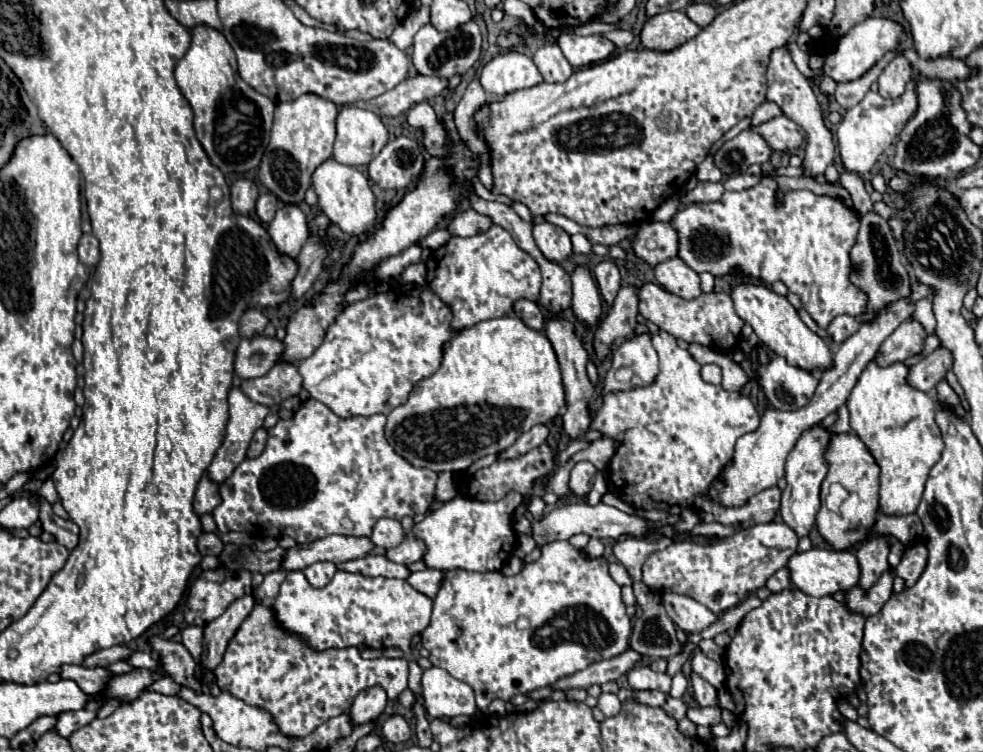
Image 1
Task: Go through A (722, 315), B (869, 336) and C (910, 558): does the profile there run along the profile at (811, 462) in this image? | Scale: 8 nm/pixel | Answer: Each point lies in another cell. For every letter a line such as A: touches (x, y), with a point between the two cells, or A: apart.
A: apart
B: touches (795, 445)
C: apart

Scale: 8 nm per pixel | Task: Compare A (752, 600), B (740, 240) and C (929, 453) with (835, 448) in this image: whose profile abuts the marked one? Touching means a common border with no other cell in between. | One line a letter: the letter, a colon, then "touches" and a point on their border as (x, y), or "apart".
A: apart
B: apart
C: touches (875, 462)

